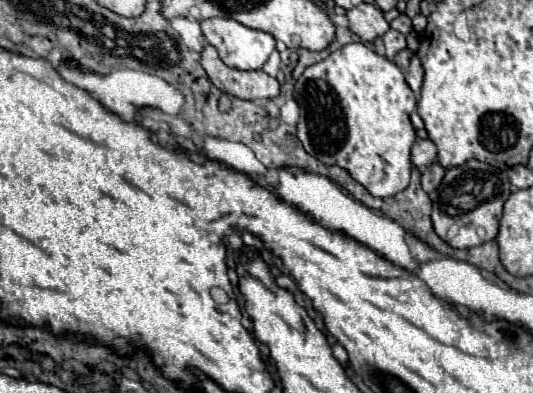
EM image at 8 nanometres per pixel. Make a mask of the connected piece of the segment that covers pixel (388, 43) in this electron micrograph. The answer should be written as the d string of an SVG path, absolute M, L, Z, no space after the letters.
M390 29L384 37L384 47L386 47L386 59L394 59L394 55L402 49L406 49L406 37L400 31Z

